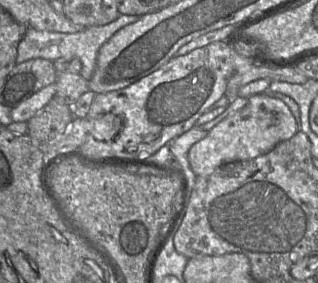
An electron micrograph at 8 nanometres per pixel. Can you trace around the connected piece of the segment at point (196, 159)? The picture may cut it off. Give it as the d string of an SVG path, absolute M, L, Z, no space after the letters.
M255 94L248 98L243 108L226 117L205 138L191 146L188 152L189 164L196 176L206 176L227 163L264 155L298 131L291 110L282 100L265 94Z

